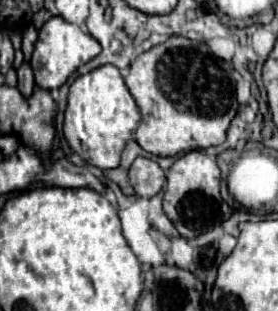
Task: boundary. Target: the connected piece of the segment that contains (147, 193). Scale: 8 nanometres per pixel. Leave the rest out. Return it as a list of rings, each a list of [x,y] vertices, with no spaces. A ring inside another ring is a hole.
[[[137,157],[129,169],[129,185],[139,197],[153,197],[165,185],[165,171],[153,159]]]

